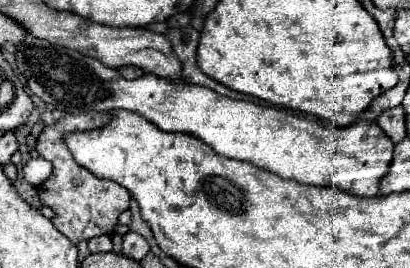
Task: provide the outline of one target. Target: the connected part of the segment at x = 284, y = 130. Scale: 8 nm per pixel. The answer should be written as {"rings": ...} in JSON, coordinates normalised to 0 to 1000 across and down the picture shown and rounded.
{"rings":[[[68,131],[68,146],[39,175],[39,235],[73,340],[151,422],[307,407],[346,429],[400,489],[463,496],[507,534],[541,586],[610,601],[727,683],[820,698],[854,728],[912,735],[922,720],[922,675],[941,653],[956,593],[961,541],[917,451],[878,444],[849,474],[790,474],[761,444],[698,422],[693,407],[532,354],[498,317],[449,302],[420,310],[385,280],[346,280],[312,302],[239,220],[127,168],[83,131]]]}

